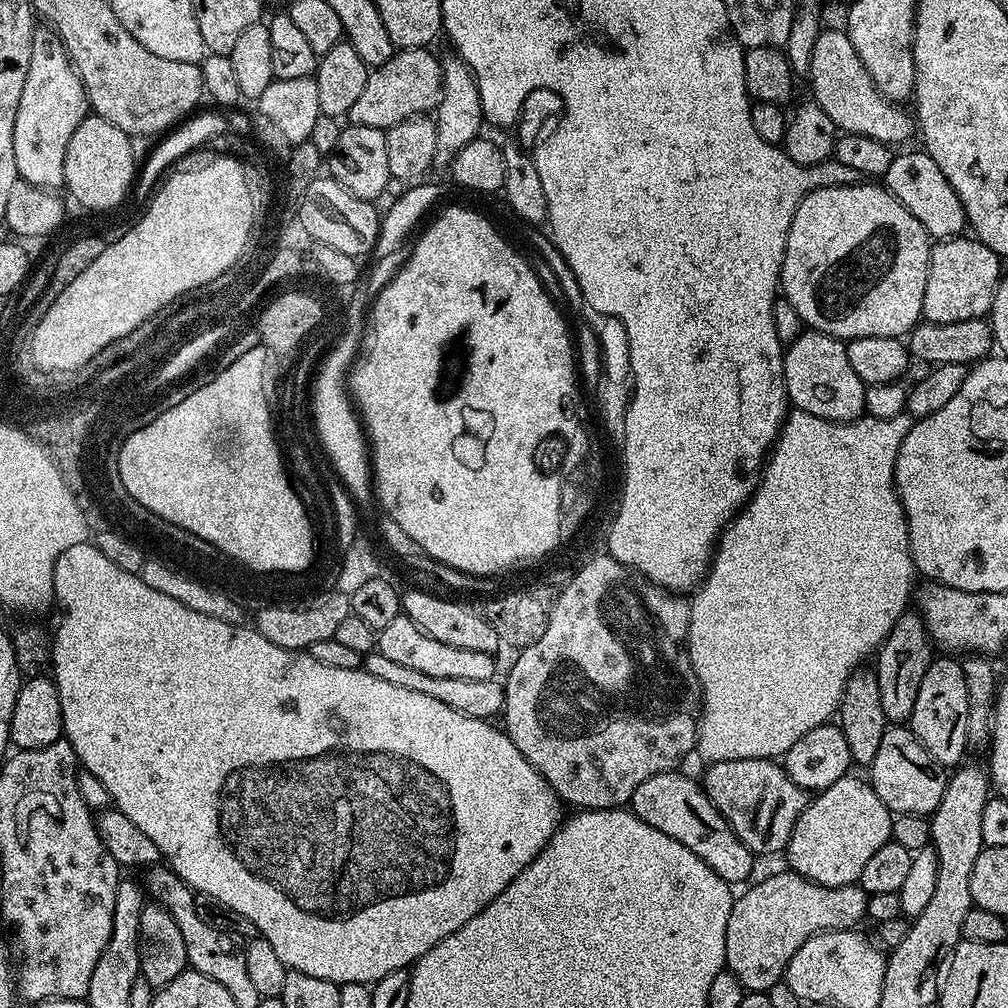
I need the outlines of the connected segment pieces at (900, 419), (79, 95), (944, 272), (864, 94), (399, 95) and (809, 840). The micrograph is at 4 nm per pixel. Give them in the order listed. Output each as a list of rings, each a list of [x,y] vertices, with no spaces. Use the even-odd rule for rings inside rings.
[[[799,410],[789,411],[784,417],[780,434],[766,457],[756,491],[721,532],[712,553],[712,563],[708,565],[703,580],[690,600],[688,657],[694,666],[696,677],[700,680],[702,693],[702,711],[698,721],[695,751],[698,756],[700,752],[704,762],[713,764],[742,758],[780,758],[790,750],[790,746],[794,746],[794,742],[798,742],[798,738],[802,738],[802,734],[829,723],[837,715],[846,682],[853,672],[867,661],[864,659],[868,655],[869,659],[879,649],[898,618],[909,607],[910,597],[914,592],[914,565],[908,545],[908,523],[904,517],[904,507],[900,505],[900,495],[896,492],[892,471],[896,465],[898,450],[913,423],[913,417],[907,414],[885,420],[865,414],[859,420],[851,420],[848,424],[839,424]]]
[[[37,27],[32,33],[32,49],[30,50],[30,70],[26,70],[26,86],[22,86],[22,98],[18,98],[18,114],[14,118],[14,162],[16,163],[17,177],[25,184],[33,184],[35,188],[47,188],[56,190],[63,185],[64,167],[66,166],[66,146],[70,146],[70,138],[74,135],[74,130],[90,114],[88,107],[88,95],[84,89],[84,83],[80,80],[80,75],[76,73],[76,68],[72,65],[72,59],[68,56],[68,51],[64,49],[64,43],[56,35],[51,27]]]
[[[961,234],[937,239],[928,253],[923,319],[930,324],[949,324],[987,317],[996,283],[1002,275],[1000,264],[1001,257],[990,250],[990,246],[971,235]]]
[[[825,27],[817,34],[806,80],[812,83],[811,99],[826,110],[830,122],[834,122],[841,133],[866,134],[883,144],[897,146],[906,143],[917,131],[913,113],[909,109],[907,112],[899,103],[887,100],[878,86],[874,86],[870,74],[866,74],[866,66],[862,66],[862,58],[858,58],[858,50],[854,50],[854,42],[850,42],[843,27]]]
[[[401,48],[389,62],[373,69],[366,77],[363,90],[347,114],[354,125],[389,129],[415,116],[431,113],[440,100],[442,60],[428,48]]]
[[[855,774],[843,776],[834,786],[823,789],[815,798],[809,799],[806,810],[798,818],[794,830],[790,834],[790,842],[786,849],[787,867],[810,882],[818,882],[822,886],[846,886],[859,881],[866,861],[870,859],[882,845],[892,840],[893,813],[878,798],[867,779],[859,780]]]

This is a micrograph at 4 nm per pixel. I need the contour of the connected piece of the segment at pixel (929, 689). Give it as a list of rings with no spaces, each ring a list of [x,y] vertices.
[[[956,658],[948,659],[952,660],[933,659],[926,670],[922,686],[918,686],[918,698],[914,698],[910,727],[922,742],[922,746],[926,746],[926,750],[938,763],[942,766],[956,766],[965,759],[964,752],[968,748],[966,718],[970,702],[966,702],[966,674],[963,663]]]

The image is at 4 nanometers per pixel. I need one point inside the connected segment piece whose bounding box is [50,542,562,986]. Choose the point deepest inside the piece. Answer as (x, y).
(356, 823)

